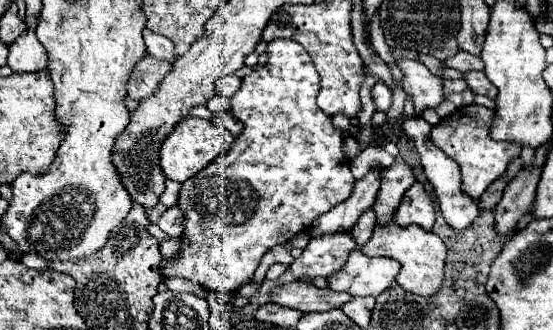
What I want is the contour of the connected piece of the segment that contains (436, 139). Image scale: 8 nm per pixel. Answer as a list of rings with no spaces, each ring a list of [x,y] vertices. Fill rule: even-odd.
[[[466,106],[458,108],[454,114],[442,118],[440,124],[436,124],[430,132],[430,138],[434,146],[438,146],[448,158],[452,158],[460,166],[460,176],[462,176],[462,192],[478,200],[484,190],[504,174],[508,162],[512,158],[520,156],[520,144],[514,142],[496,142],[490,138],[490,126],[492,126],[492,110],[484,106]]]

